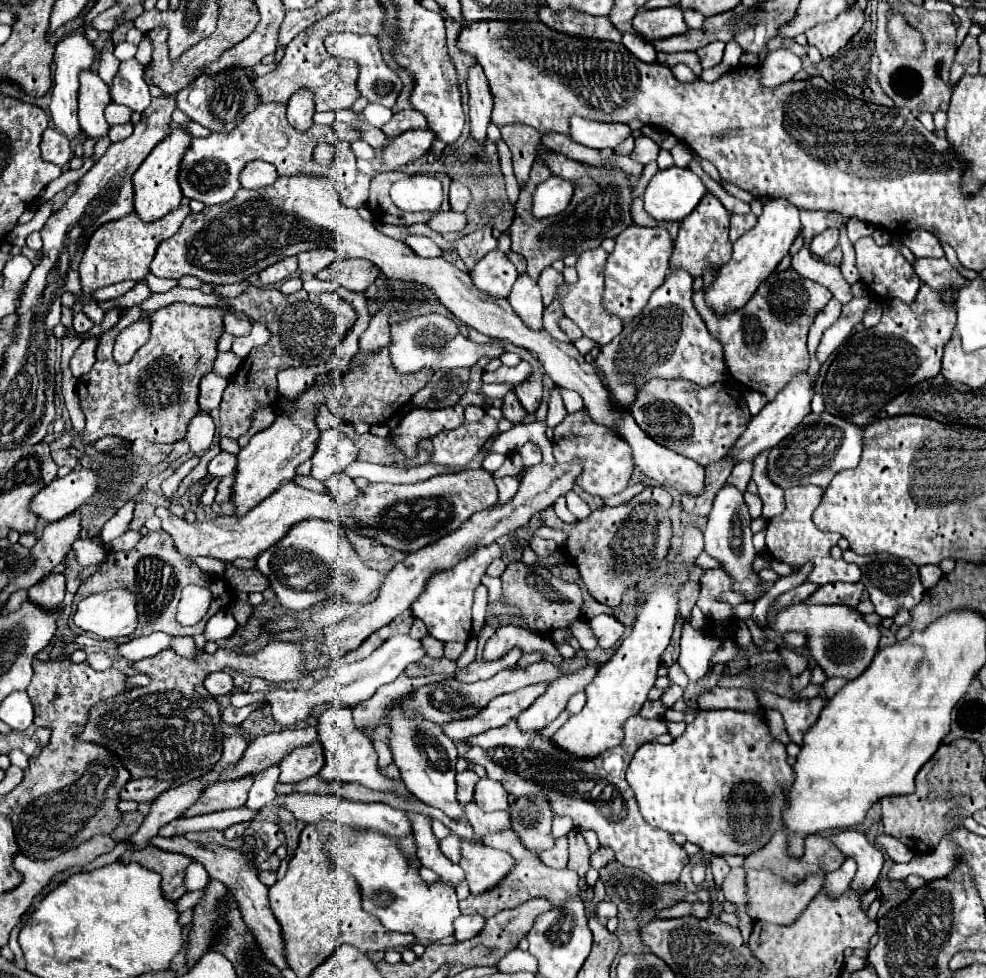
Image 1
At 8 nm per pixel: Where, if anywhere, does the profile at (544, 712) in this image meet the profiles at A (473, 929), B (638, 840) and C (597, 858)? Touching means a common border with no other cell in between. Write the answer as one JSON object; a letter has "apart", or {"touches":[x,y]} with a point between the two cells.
{"A":"apart","B":{"touches":[526,729]},"C":"apart"}

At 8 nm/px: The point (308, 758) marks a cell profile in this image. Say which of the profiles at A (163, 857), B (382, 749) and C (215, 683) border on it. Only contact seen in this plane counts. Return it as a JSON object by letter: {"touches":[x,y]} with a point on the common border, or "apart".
{"A":"apart","B":"apart","C":"apart"}

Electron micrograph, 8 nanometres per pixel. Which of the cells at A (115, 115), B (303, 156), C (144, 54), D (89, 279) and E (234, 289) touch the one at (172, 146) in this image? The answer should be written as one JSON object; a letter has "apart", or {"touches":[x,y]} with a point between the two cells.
{"A":"apart","B":{"touches":[181,167]},"C":"apart","D":{"touches":[154,219]},"E":"apart"}

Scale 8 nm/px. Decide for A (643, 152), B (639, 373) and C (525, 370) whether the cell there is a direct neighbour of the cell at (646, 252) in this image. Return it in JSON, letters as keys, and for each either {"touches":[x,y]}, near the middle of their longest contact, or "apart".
{"A":"apart","B":{"touches":[648,299]},"C":"apart"}

